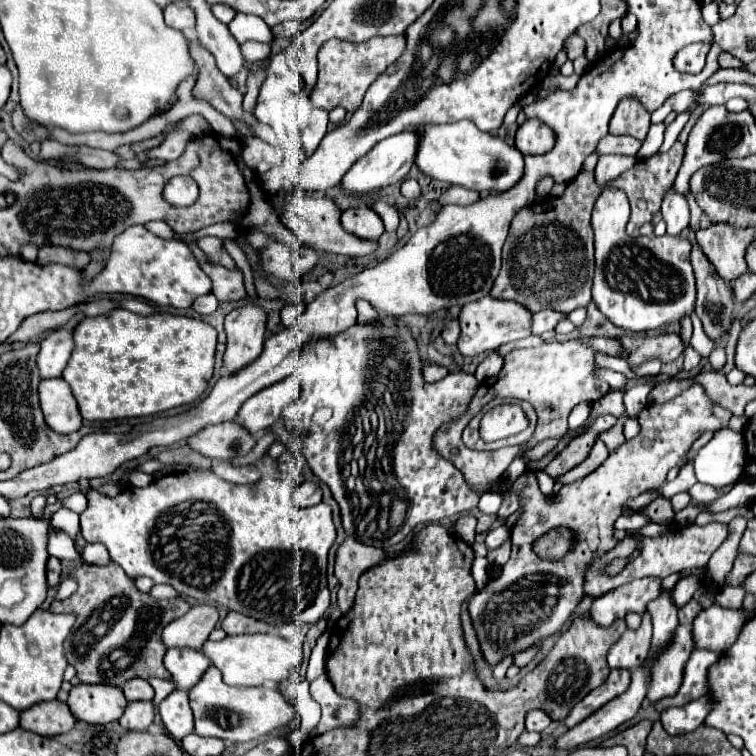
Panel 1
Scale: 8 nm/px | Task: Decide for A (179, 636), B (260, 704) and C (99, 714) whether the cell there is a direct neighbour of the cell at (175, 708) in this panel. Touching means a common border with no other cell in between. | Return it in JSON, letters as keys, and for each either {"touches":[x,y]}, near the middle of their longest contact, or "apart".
{"A":"apart","B":{"touches":[191,711]},"C":"apart"}

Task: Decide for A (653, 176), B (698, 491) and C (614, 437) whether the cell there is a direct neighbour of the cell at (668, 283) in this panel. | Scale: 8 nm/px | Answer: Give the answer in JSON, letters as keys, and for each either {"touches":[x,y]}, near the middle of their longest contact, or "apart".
{"A":{"touches":[630,209]},"B":"apart","C":"apart"}

